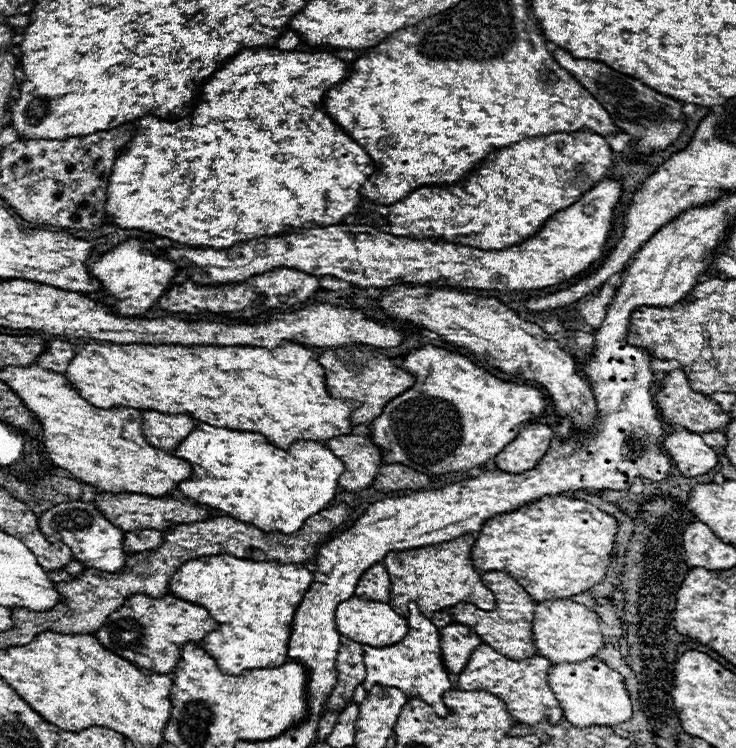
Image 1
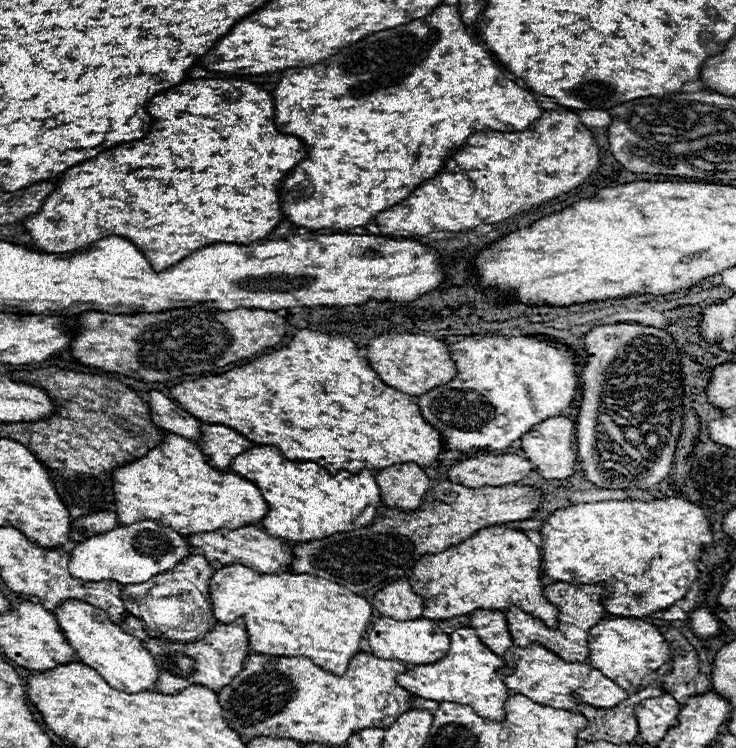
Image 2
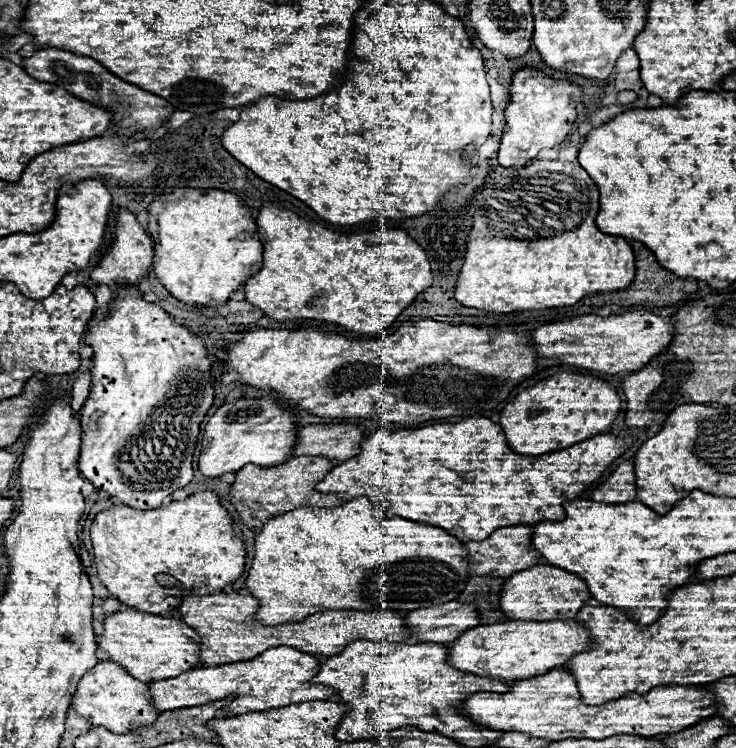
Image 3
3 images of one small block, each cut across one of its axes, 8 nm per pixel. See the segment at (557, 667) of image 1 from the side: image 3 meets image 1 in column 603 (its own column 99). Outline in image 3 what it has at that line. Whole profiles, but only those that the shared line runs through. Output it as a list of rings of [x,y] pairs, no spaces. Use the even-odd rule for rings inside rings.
[[[98,662],[80,678],[72,696],[72,708],[90,724],[104,726],[110,732],[128,732],[128,728],[136,728],[136,724],[152,724],[152,720],[158,716],[158,710],[152,706],[148,696],[146,684],[132,678],[114,662]]]

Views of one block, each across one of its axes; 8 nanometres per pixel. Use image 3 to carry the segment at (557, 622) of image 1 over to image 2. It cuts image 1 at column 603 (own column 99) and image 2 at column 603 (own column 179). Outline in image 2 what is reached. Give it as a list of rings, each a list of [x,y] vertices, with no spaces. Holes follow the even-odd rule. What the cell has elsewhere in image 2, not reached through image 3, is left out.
[[[640,618],[600,620],[588,632],[588,650],[588,664],[592,668],[598,668],[606,678],[614,680],[614,684],[620,688],[626,688],[626,692],[634,692],[646,674],[658,670],[670,658],[670,650],[666,648],[666,640],[660,634],[658,626]]]

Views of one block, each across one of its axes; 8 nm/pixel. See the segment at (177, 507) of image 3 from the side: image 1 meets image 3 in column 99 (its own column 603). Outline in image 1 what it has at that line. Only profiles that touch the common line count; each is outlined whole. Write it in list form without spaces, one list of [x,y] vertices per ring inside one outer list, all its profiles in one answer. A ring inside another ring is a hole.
[[[542,496],[516,512],[486,520],[470,550],[470,560],[476,570],[510,574],[536,602],[570,598],[586,592],[606,576],[616,528],[614,518],[588,502],[566,496]]]

